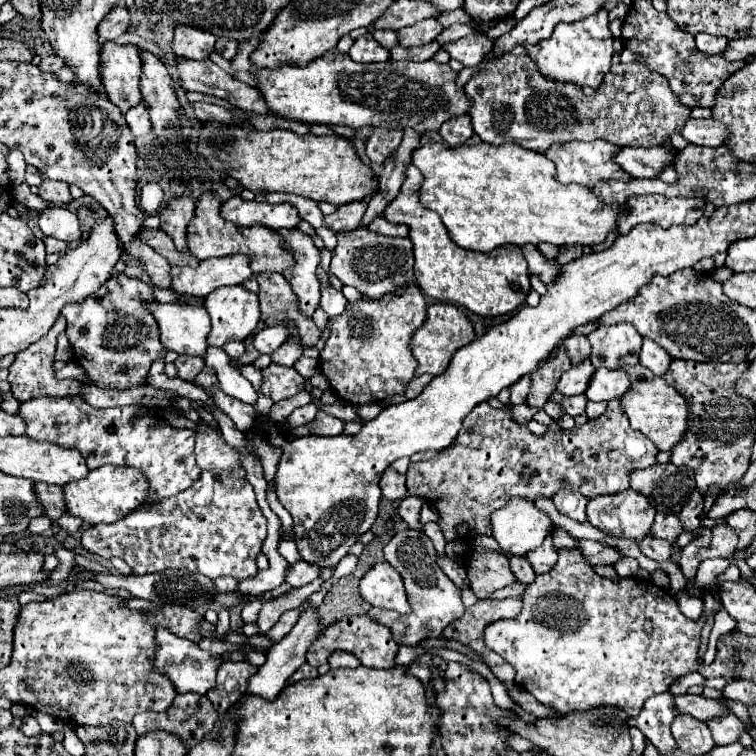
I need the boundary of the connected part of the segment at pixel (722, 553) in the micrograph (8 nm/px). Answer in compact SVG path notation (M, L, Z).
M718 521L712 527L712 541L706 549L700 549L700 559L712 559L712 557L728 557L734 553L738 543L738 537L734 529L726 521Z

